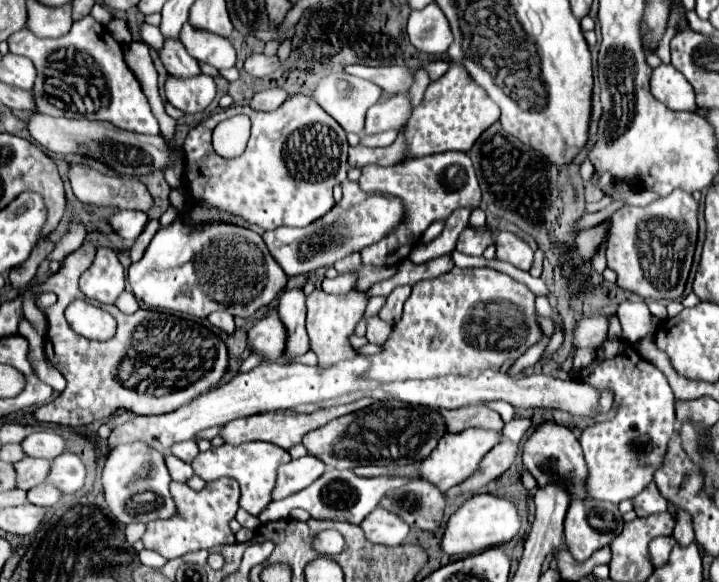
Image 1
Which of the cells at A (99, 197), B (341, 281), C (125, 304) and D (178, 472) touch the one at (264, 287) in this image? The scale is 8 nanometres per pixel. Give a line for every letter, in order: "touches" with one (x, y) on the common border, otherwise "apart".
A: apart
B: apart
C: touches (135, 295)
D: apart

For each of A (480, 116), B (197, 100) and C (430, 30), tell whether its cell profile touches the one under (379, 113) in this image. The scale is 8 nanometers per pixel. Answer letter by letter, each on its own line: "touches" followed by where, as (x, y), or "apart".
A: touches (407, 119)
B: apart
C: apart

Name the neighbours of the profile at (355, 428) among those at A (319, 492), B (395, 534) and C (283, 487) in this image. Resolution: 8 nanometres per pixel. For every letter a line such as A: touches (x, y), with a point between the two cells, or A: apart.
A: touches (340, 468)
B: apart
C: touches (318, 459)

